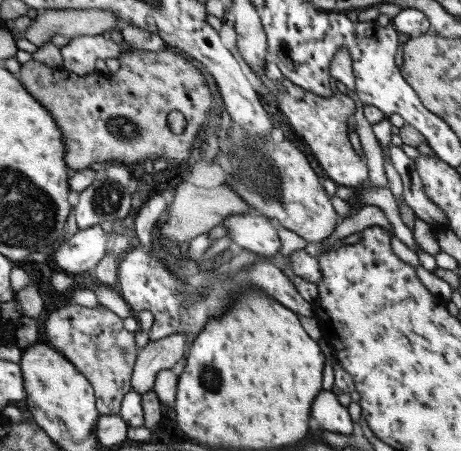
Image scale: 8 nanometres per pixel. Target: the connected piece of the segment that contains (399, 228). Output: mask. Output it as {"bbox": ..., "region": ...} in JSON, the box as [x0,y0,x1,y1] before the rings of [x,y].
{"bbox":[357,186,439,272],"region":[[[359,186],[357,188],[359,192],[359,208],[361,206],[377,206],[383,210],[385,218],[387,218],[387,230],[393,232],[393,238],[399,238],[409,250],[413,250],[417,254],[417,260],[419,260],[419,266],[423,266],[425,270],[429,272],[435,272],[439,266],[435,266],[435,256],[423,252],[415,240],[413,240],[413,232],[401,222],[401,216],[397,212],[397,202],[393,198],[393,194],[389,192],[389,188],[379,188],[379,190],[373,190],[373,188],[367,188],[367,186]]]}

